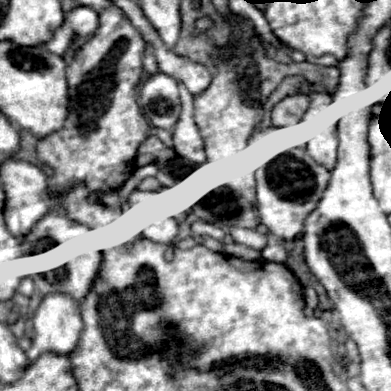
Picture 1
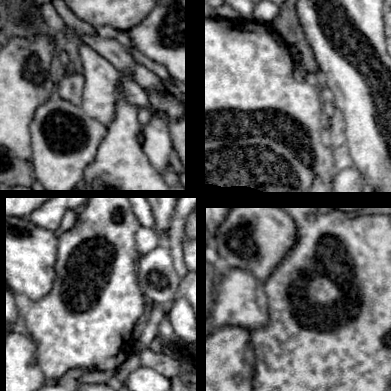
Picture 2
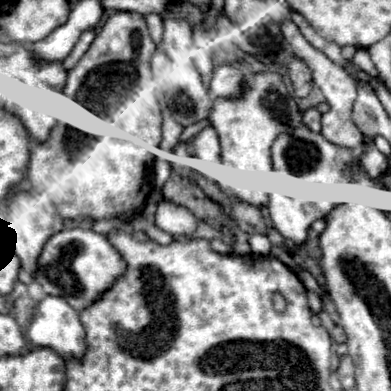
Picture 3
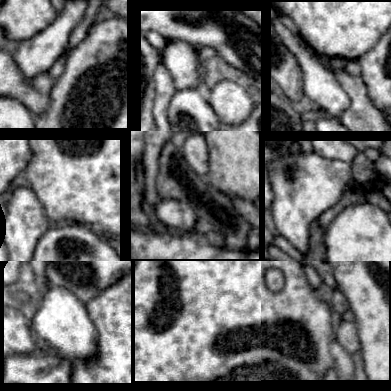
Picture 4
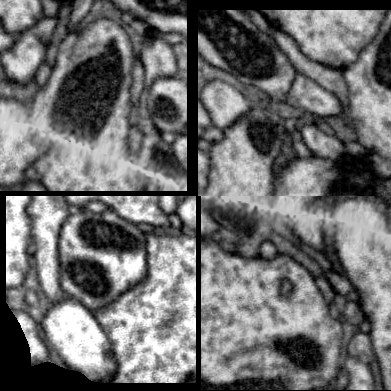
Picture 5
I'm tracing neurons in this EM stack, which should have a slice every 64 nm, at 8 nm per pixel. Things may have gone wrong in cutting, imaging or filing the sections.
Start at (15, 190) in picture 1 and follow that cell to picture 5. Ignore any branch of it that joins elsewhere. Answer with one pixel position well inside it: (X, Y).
(49, 210)

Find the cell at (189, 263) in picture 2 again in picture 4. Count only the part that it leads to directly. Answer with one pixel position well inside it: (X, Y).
(234, 105)

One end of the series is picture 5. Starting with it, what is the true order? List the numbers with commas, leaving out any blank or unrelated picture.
5, 4, 3, 2, 1

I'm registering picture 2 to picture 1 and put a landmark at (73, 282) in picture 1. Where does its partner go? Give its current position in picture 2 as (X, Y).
(257, 251)

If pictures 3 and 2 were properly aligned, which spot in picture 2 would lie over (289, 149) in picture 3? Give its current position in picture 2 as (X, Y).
(52, 127)

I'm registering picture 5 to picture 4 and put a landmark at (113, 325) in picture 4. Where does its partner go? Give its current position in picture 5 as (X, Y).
(122, 326)

